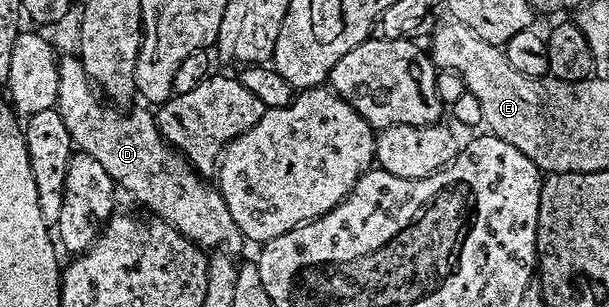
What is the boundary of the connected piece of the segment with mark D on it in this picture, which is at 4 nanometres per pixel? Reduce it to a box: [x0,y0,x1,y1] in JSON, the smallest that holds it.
[55,54,242,250]

